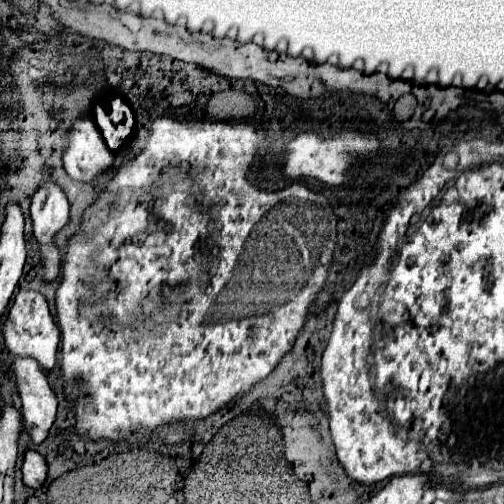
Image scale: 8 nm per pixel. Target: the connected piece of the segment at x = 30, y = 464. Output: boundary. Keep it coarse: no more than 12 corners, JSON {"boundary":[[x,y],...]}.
{"boundary":[[35,451],[23,453],[23,483],[39,489],[47,477],[45,459]]}

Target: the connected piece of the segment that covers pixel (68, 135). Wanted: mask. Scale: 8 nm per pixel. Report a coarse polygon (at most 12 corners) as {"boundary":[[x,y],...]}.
{"boundary":[[73,119],[65,131],[63,169],[93,183],[113,167],[93,119]]}

